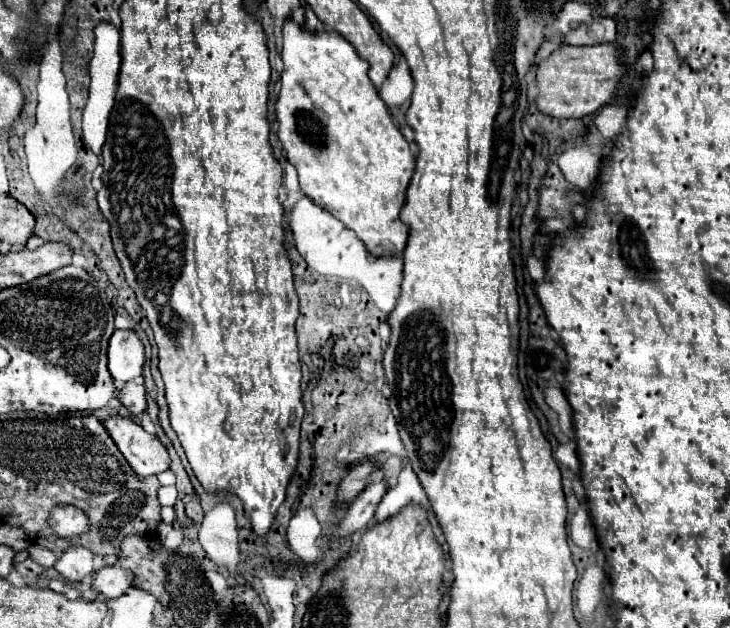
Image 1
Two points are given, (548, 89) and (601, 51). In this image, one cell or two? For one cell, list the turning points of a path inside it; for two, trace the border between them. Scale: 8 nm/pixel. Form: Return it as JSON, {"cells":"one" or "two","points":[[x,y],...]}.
{"cells":"one","points":[[566,73]]}

